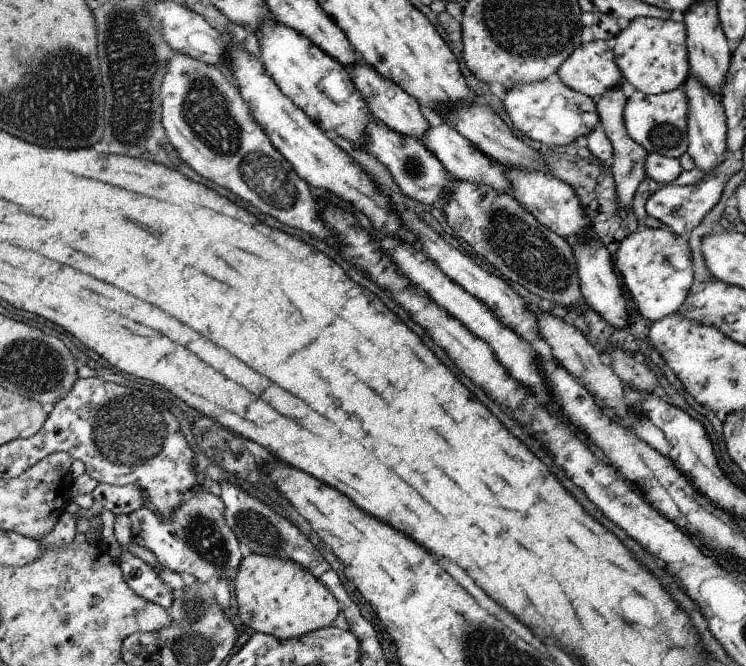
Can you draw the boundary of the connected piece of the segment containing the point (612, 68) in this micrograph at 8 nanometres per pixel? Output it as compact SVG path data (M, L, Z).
M601 39L578 46L557 74L566 87L592 99L618 86L623 78L613 51Z

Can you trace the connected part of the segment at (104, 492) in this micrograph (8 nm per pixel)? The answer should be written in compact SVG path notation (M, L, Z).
M99 483L91 493L92 499L99 502L104 510L119 515L130 515L138 511L146 501L146 492L140 486L130 484L123 486L113 486L107 483Z

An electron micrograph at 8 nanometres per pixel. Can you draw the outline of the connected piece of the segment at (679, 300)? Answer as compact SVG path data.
M663 226L638 229L632 232L622 240L615 256L616 268L620 271L624 286L627 288L628 298L632 298L636 304L636 310L644 319L652 323L678 312L688 297L691 285L697 279L696 273L692 270L694 256L693 251L689 248L689 242L682 236L668 232Z

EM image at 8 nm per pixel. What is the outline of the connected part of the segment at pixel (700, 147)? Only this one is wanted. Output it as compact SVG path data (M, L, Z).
M691 74L682 86L689 100L688 112L688 149L687 154L692 158L695 168L705 175L712 175L715 169L724 163L729 142L727 140L727 119L720 99L712 95Z

